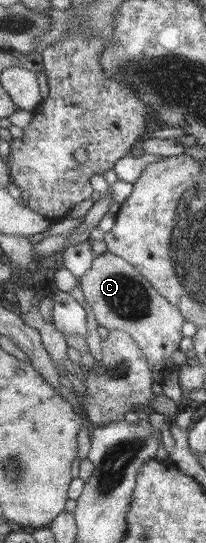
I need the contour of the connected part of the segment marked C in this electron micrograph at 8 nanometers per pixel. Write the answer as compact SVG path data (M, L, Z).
M111 252L97 255L93 266L83 277L81 287L85 296L85 301L95 314L97 322L108 332L111 330L125 330L140 344L141 350L145 354L145 360L151 369L171 369L171 356L179 350L179 344L183 340L183 326L185 326L185 315L181 309L163 297L159 291L151 284L151 281L129 261Z

